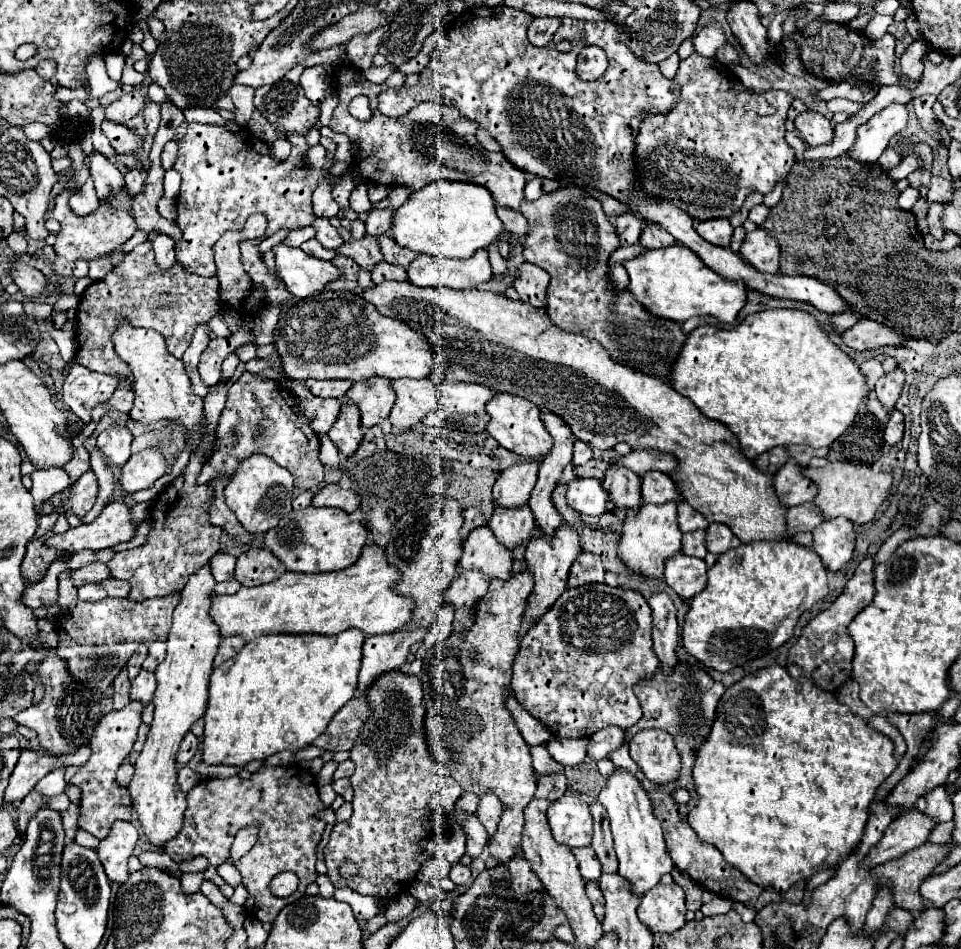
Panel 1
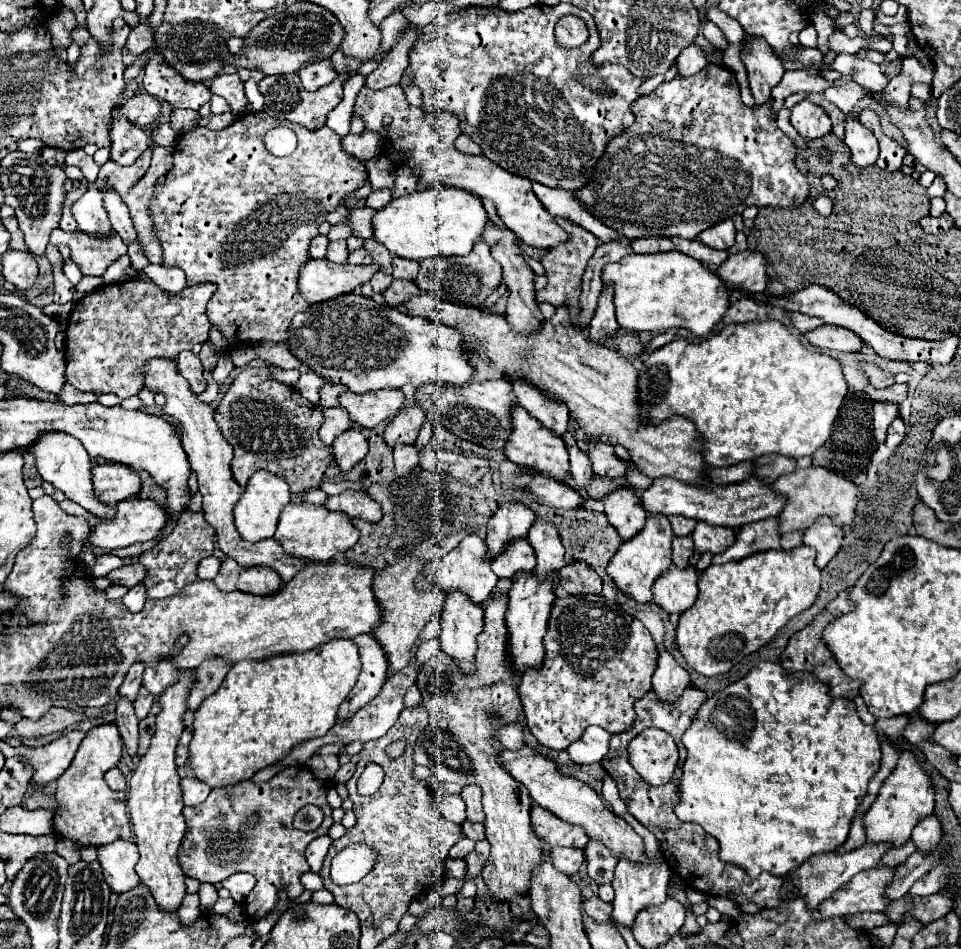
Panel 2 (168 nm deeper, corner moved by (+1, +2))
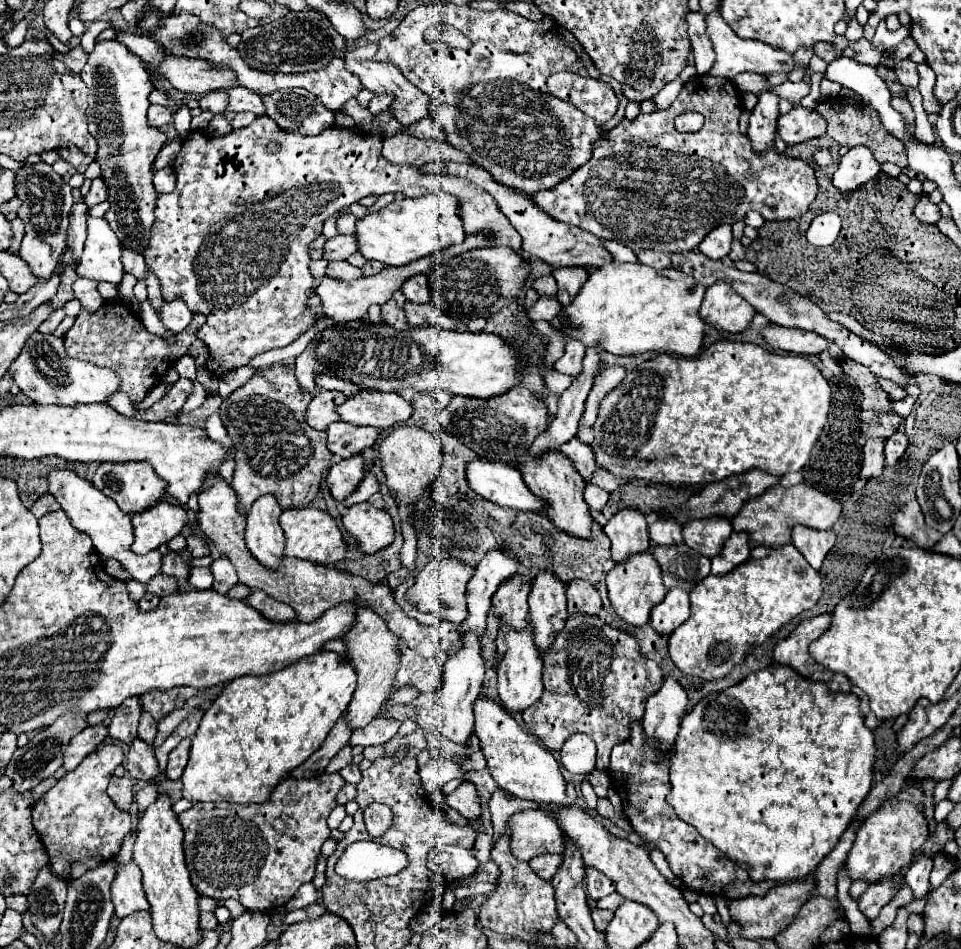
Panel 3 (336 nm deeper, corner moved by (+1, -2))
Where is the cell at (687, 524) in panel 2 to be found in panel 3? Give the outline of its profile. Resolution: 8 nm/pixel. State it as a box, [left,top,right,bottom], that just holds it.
[649,520,683,544]

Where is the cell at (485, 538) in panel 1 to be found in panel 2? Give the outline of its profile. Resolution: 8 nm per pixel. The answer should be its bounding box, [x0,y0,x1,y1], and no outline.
[415,534,497,604]

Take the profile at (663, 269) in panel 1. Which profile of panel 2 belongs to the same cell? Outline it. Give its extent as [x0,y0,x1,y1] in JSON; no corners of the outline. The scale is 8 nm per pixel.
[601,250,729,336]

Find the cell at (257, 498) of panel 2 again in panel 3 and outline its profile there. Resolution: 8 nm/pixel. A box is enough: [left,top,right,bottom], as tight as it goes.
[245,494,283,568]

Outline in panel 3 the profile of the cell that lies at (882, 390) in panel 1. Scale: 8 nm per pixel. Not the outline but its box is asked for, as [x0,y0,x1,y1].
[861,438,885,478]

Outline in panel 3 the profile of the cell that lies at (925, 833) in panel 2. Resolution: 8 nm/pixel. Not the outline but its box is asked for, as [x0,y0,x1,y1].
[905,854,933,898]

